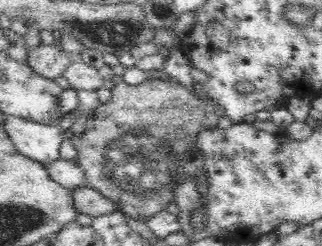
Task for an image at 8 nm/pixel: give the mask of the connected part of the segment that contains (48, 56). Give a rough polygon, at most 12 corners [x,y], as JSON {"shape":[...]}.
{"shape":[[40,44],[28,51],[26,65],[39,77],[63,75],[71,56]]}

